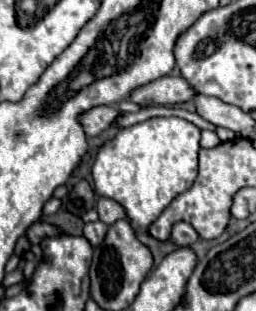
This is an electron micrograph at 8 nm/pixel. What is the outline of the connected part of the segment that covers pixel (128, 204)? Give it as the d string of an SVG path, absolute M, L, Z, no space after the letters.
M153 117L143 123L119 129L119 133L113 139L105 141L97 151L97 157L95 157L95 163L91 169L95 191L101 197L119 201L125 207L129 221L135 229L149 227L179 193L187 191L193 185L193 181L197 177L199 137L201 137L201 131L193 123L189 123L181 117Z

